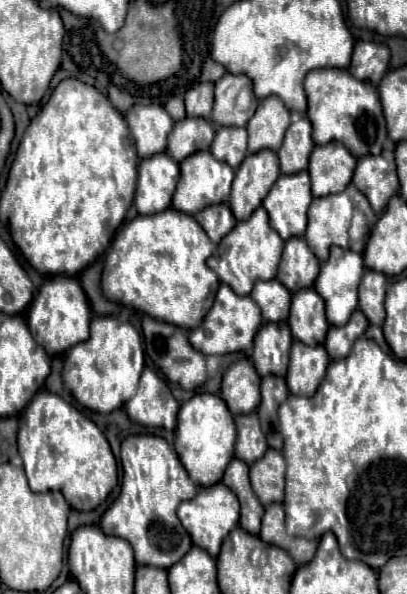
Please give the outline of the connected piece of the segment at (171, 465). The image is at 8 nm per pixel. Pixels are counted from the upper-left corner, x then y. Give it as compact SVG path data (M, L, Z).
M127 436L121 444L123 480L121 494L101 518L101 530L111 536L127 540L135 550L137 564L169 568L193 546L191 536L177 518L177 506L197 494L175 450L159 436Z

